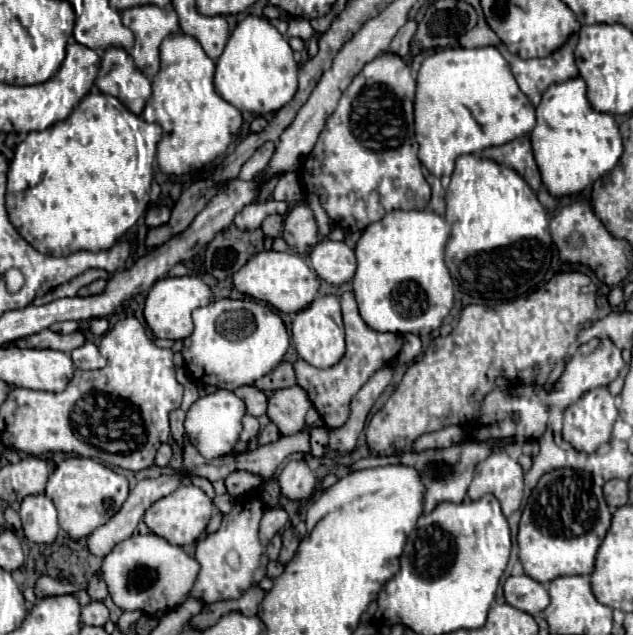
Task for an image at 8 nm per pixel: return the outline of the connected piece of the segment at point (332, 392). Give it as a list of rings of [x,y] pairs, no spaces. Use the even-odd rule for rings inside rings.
[[[350,291],[344,293],[340,297],[340,305],[342,305],[342,317],[344,317],[344,325],[346,325],[346,353],[344,353],[344,357],[334,367],[328,367],[328,369],[312,367],[304,359],[298,359],[294,363],[296,381],[308,393],[310,401],[318,409],[320,417],[324,419],[328,429],[336,429],[336,427],[342,427],[346,423],[346,419],[350,415],[352,397],[370,379],[370,375],[374,375],[378,369],[382,369],[388,363],[388,359],[394,359],[402,349],[402,335],[378,333],[362,321],[354,293],[350,293]]]

